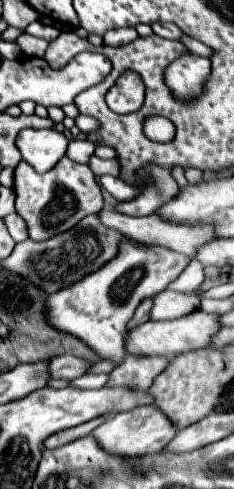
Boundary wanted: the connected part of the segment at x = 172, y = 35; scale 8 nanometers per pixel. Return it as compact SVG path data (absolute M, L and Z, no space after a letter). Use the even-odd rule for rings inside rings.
M156 22L156 24L152 24L152 30L154 30L154 34L158 34L162 38L168 38L168 40L182 40L182 36L184 36L184 32L176 24Z

